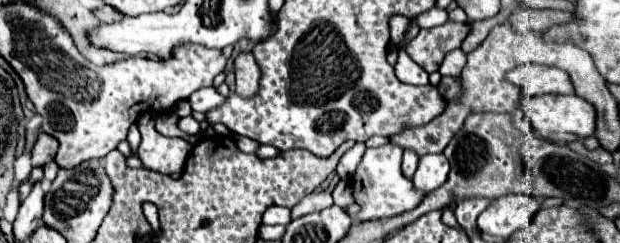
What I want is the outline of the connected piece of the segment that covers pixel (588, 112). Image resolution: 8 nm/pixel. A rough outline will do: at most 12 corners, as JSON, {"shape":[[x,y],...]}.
{"shape":[[532,96],[522,110],[540,138],[584,140],[596,108],[584,98]]}

